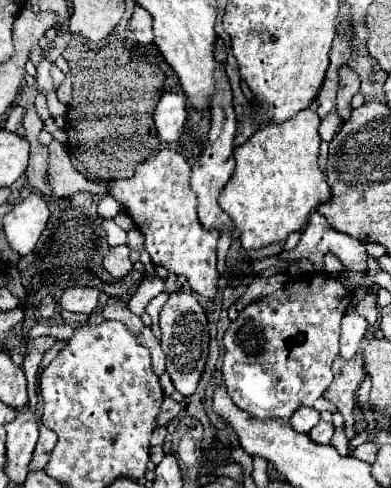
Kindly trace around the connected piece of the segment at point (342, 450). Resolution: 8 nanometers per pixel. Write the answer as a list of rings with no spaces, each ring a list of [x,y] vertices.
[[[339,412],[333,414],[333,424],[335,424],[335,434],[333,434],[333,438],[331,438],[331,446],[335,446],[341,456],[347,456],[347,454],[349,454],[349,448],[347,448],[349,440],[347,440],[347,436],[345,436],[343,416],[341,416]]]

